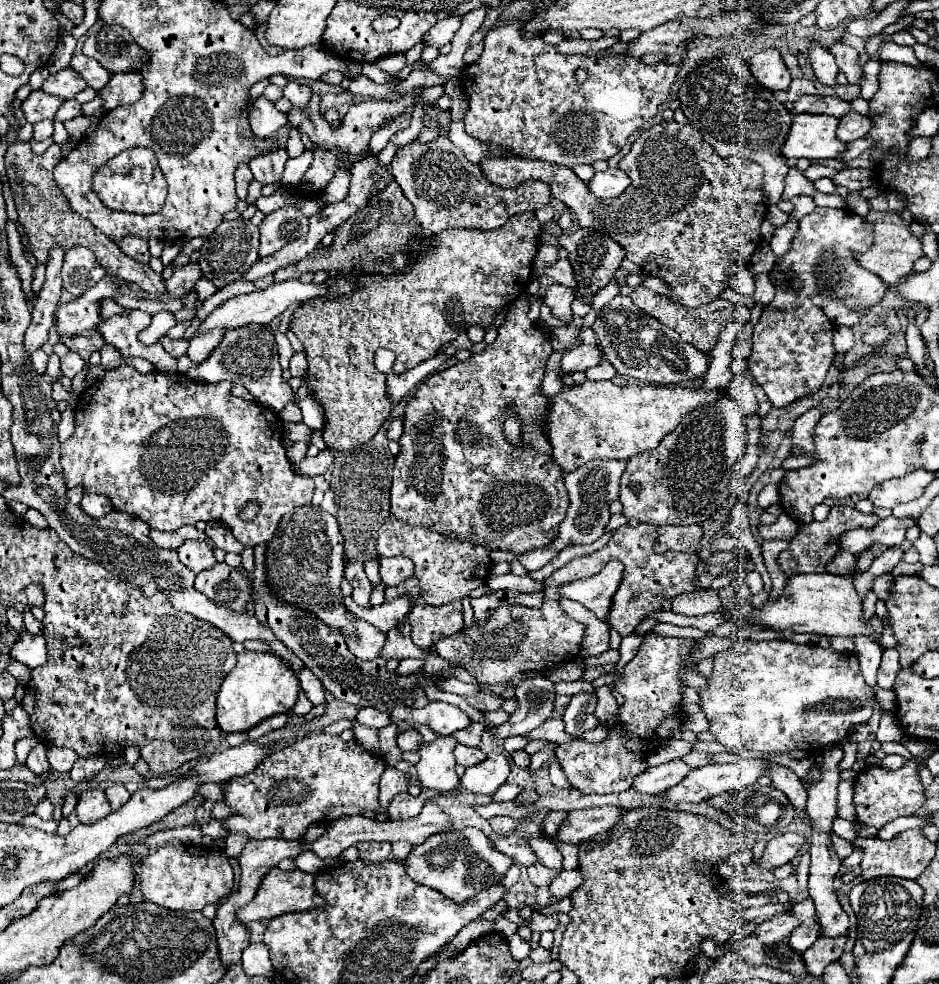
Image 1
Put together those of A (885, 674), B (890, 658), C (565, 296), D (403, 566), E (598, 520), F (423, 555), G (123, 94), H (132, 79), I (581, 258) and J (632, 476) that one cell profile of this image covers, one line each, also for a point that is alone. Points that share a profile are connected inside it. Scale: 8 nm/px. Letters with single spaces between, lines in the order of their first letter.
A B
C
D
E
F
G H
I
J

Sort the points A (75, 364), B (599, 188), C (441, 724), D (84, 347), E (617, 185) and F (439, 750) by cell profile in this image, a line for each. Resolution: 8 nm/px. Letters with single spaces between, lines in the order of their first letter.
A
B E
C
D
F

